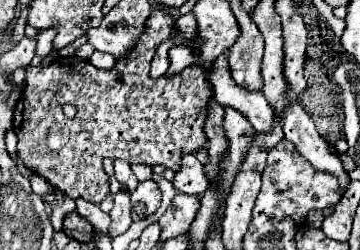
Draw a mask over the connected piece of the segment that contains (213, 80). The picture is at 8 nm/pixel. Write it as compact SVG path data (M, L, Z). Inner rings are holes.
M224 55L212 61L208 71L208 81L214 87L214 99L220 105L232 107L238 113L242 113L256 131L270 129L272 107L266 103L266 97L262 95L262 91L248 91L234 83Z

